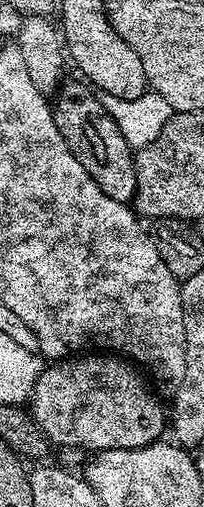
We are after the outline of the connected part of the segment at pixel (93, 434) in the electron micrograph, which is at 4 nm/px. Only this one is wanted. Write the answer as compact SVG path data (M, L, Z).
M86 353L81 357L51 362L38 372L38 380L30 392L28 410L51 444L79 447L85 453L108 449L140 449L163 438L162 430L168 427L168 411L165 406L162 408L161 401L150 392L151 384L145 378L142 380L137 373L125 358L110 353Z

